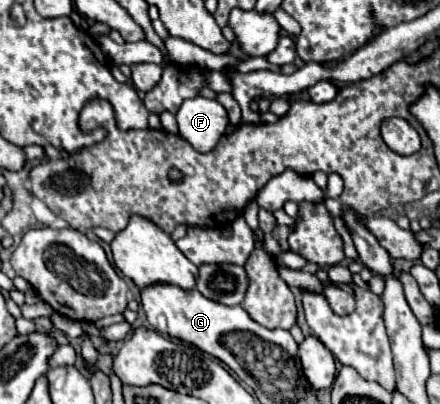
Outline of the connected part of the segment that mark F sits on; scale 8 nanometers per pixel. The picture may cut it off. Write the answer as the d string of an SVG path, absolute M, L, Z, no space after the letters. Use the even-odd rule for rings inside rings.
M193 97L185 99L185 103L179 107L177 123L179 135L187 139L197 151L207 153L225 133L229 117L223 105L219 105L215 99Z

